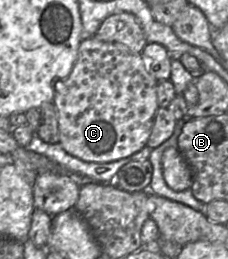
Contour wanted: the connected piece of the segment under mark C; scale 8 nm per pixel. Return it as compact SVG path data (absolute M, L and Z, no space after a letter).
M95 36L82 40L78 48L77 59L69 75L55 85L55 96L53 103L57 109L59 143L63 149L70 155L87 162L108 163L128 157L147 145L149 136L154 124L156 111L158 110L158 101L156 88L159 81L151 76L142 60L141 53L132 52L126 45L119 42L105 42L98 40Z

